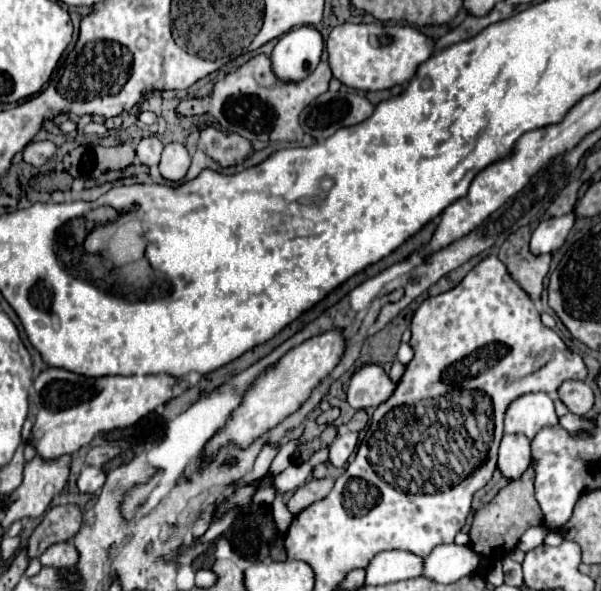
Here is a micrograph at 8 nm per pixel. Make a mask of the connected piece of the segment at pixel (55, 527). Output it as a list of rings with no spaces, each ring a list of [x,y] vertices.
[[[57,505],[57,511],[49,509],[37,527],[37,543],[33,543],[33,547],[49,547],[53,543],[69,541],[81,529],[81,523],[83,517],[77,505]]]

